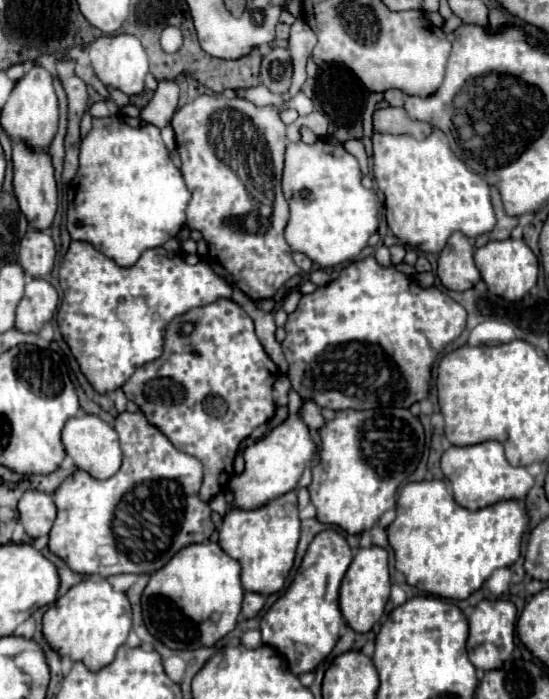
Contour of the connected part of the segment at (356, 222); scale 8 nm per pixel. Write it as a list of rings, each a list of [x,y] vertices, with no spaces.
[[[318,139],[312,145],[290,143],[286,147],[282,189],[290,205],[290,219],[284,229],[286,243],[292,251],[308,255],[320,267],[334,267],[354,259],[366,247],[368,237],[378,229],[378,197],[370,189],[362,187],[362,171],[356,157],[338,141]]]

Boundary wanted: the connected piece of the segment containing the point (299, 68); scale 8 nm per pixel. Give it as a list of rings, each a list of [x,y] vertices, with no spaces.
[[[298,17],[292,25],[290,39],[288,39],[288,51],[290,51],[292,63],[294,63],[294,77],[292,77],[290,95],[294,95],[306,79],[306,59],[312,55],[314,45],[316,45],[316,33],[308,27],[308,23],[304,19]]]

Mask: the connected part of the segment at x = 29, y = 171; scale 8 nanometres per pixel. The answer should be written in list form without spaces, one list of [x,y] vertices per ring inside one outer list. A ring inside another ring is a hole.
[[[16,141],[12,145],[12,169],[14,169],[12,185],[14,185],[14,195],[20,205],[20,211],[24,213],[24,217],[34,229],[46,231],[52,225],[56,207],[58,207],[58,187],[54,181],[54,167],[50,163],[48,153],[30,151],[22,141]]]

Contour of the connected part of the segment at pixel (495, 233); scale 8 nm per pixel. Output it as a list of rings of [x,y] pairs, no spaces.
[[[490,187],[490,197],[492,197],[492,205],[494,205],[498,223],[496,223],[496,227],[494,227],[490,233],[486,233],[484,237],[480,237],[478,243],[480,243],[480,241],[494,241],[494,239],[498,239],[498,241],[508,239],[510,233],[512,233],[512,229],[518,225],[518,219],[516,219],[516,217],[508,217],[508,215],[504,213],[504,207],[502,207],[502,201],[500,201],[500,193],[498,193],[496,187]]]

